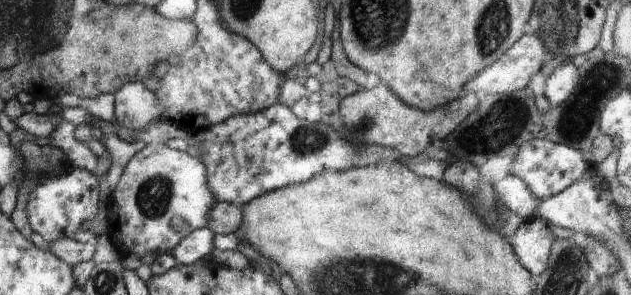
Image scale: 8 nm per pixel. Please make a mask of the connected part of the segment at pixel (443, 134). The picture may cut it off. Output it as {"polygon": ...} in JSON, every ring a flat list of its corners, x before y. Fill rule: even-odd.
{"polygon":[[379,85,374,89,360,89,357,93,342,99,339,111,344,132,342,141,357,148,366,144,398,149,411,157,430,148,433,140,443,140,478,107,480,100,475,93,461,95,456,101,444,103,434,111,419,111,403,103,387,86]]}

